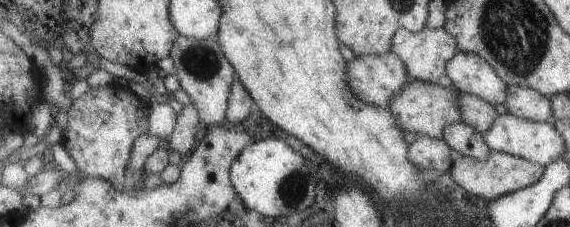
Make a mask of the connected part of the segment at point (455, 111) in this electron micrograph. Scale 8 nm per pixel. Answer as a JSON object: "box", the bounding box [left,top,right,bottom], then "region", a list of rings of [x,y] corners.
{"box":[389,80,463,139],"region":[[[410,80],[389,106],[396,115],[403,130],[417,136],[428,135],[442,139],[446,126],[463,121],[463,112],[459,107],[460,91],[456,87],[443,87],[428,81]]]}

